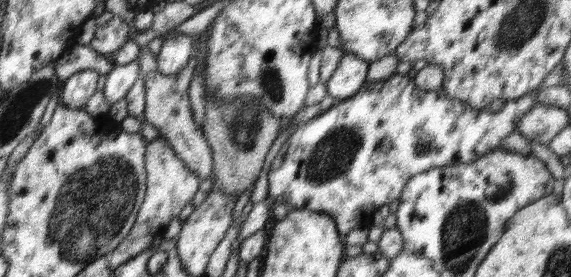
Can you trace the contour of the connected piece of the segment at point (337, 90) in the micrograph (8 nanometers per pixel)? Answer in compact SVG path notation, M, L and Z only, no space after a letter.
M344 54L337 69L325 84L327 94L336 101L354 95L366 81L369 66L369 62L357 56Z

